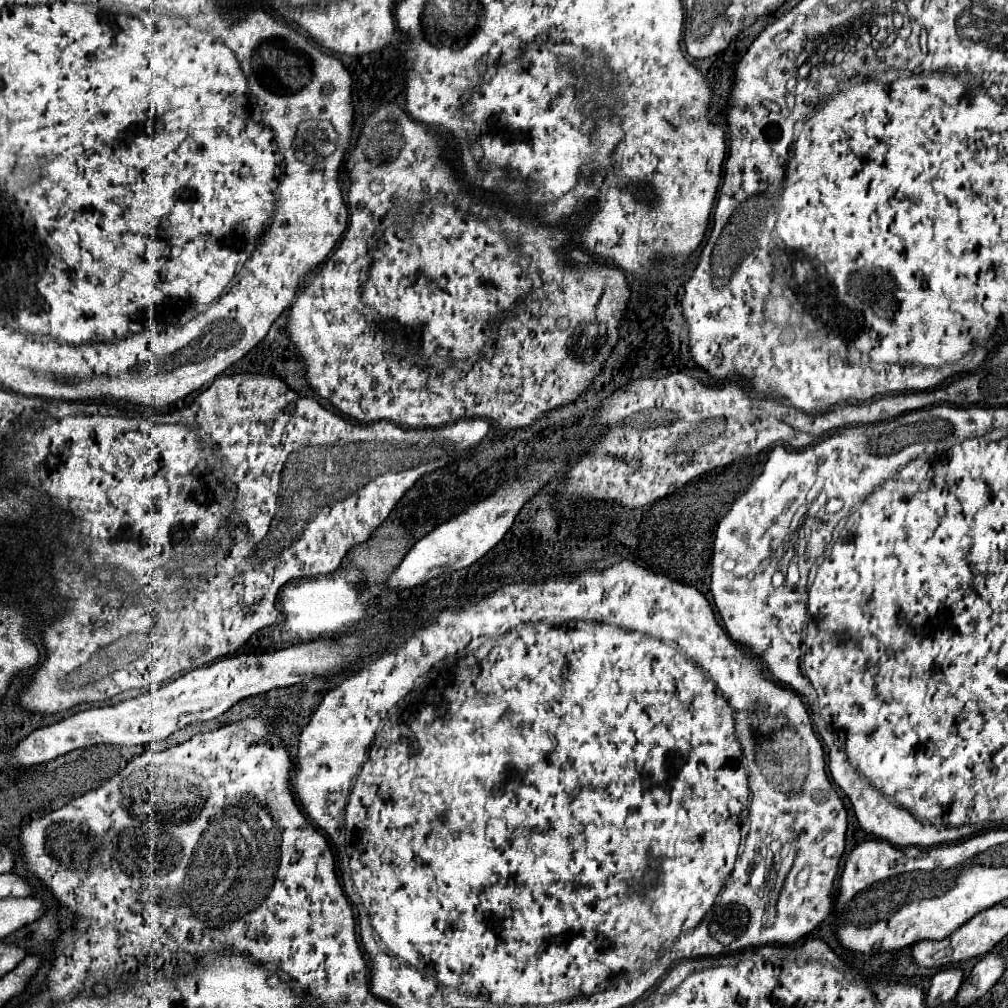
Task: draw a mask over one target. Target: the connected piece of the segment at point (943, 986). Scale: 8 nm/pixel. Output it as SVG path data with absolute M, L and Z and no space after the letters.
M945 967L941 969L933 981L931 989L927 991L927 1005L939 1007L943 1003L949 1003L955 999L959 987L963 983L963 971L959 967Z

